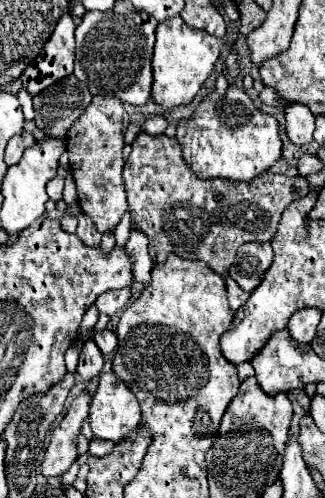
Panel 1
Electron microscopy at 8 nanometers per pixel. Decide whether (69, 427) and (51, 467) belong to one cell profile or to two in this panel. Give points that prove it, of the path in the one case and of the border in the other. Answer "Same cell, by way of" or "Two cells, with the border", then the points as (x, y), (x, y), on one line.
Same cell, by way of (66, 452)

